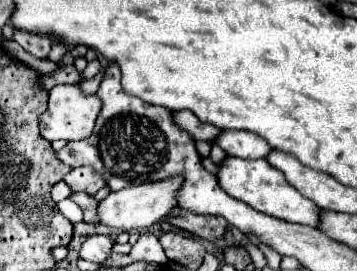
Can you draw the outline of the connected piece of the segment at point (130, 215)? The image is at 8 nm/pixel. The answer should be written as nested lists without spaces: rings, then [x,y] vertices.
[[[170,177],[168,181],[150,181],[144,185],[130,185],[120,191],[112,191],[98,205],[98,217],[102,225],[116,227],[122,231],[138,231],[162,221],[176,205],[176,189],[180,189],[180,177]]]

